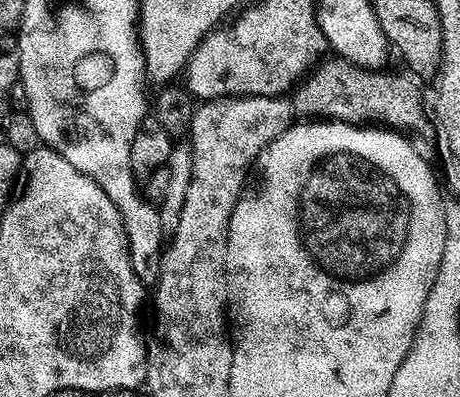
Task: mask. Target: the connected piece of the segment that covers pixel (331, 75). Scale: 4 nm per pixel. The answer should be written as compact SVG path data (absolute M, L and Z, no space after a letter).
M329 57L321 61L291 91L292 113L304 120L320 119L349 124L383 123L385 127L408 136L417 134L424 138L428 134L429 137L433 133L434 122L429 107L426 102L424 106L424 98L416 87L417 79L407 73L387 74L386 71L384 68L365 70L363 66L354 66L342 57Z

